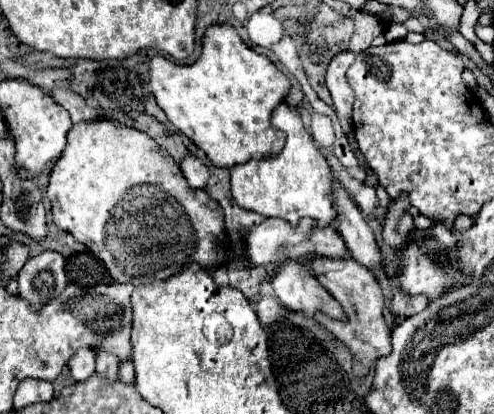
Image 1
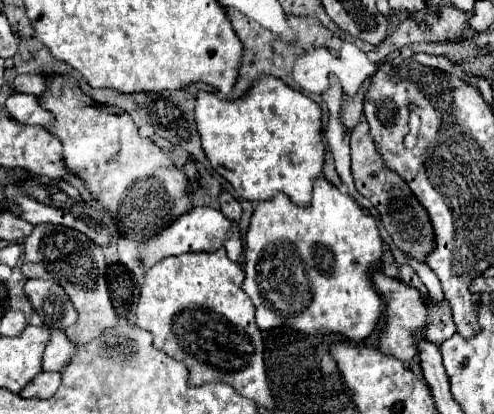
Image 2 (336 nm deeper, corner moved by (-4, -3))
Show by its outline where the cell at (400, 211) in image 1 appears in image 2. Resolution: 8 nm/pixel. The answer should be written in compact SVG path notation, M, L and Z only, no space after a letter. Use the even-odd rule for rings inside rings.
M426 298L426 310L430 314L430 322L426 324L424 336L430 342L440 344L442 340L450 338L456 332L454 320L452 320L452 310L450 310L450 302L442 300L442 302L432 302L430 298Z

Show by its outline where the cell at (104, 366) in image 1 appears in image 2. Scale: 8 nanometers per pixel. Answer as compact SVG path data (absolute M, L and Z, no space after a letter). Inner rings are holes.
M36 224L32 234L26 236L22 244L24 244L24 264L22 264L24 276L54 280L70 296L78 312L78 320L74 326L68 326L64 332L72 342L86 344L98 338L104 330L114 328L118 324L118 314L110 298L108 282L104 280L108 264L104 260L100 246L90 242L90 238L86 238L78 230L70 230L66 226L54 226L54 224Z

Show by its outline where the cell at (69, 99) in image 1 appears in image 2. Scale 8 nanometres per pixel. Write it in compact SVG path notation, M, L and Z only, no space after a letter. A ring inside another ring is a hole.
M22 74L22 76L14 78L14 88L16 88L16 92L34 94L40 98L48 88L48 80L42 74Z

